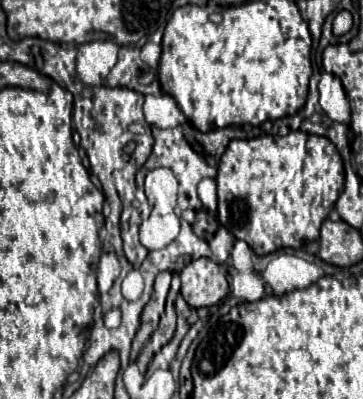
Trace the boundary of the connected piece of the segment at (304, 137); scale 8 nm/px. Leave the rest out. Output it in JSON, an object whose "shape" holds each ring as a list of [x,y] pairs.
{"shape":[[[296,130],[286,136],[266,134],[266,136],[258,136],[252,140],[232,140],[220,158],[216,182],[218,182],[218,220],[220,220],[220,224],[228,232],[232,232],[238,240],[244,240],[258,256],[266,256],[266,254],[276,252],[280,248],[304,248],[308,242],[314,242],[320,238],[320,226],[328,218],[328,212],[334,208],[334,202],[338,200],[338,196],[344,188],[344,166],[342,166],[342,158],[340,158],[336,146],[330,140],[324,140],[324,136],[308,136],[306,132]]]}

